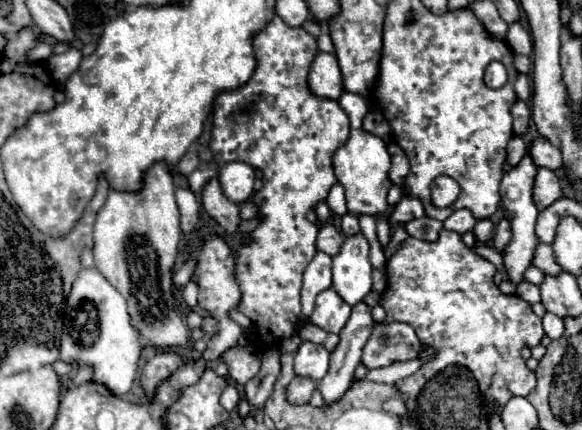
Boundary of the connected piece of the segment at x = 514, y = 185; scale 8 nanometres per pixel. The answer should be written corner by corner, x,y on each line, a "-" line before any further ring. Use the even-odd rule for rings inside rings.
526,153
522,157
522,161
508,173
504,173
502,177
502,183
500,183
500,195
502,195
502,207
504,207
504,213
506,213
506,219
510,221
512,225
512,243
508,245
508,251
504,251
504,265
508,269
508,277
512,283
518,283
522,281
522,275
526,271
526,267
530,265
532,261
532,255
534,255
534,249
536,249
536,243
538,243
538,237
534,233
534,225
536,225
536,217
538,217
538,209
534,205
534,199
532,199
532,191
534,191
534,177
536,177
536,171
538,167
534,165
530,153

